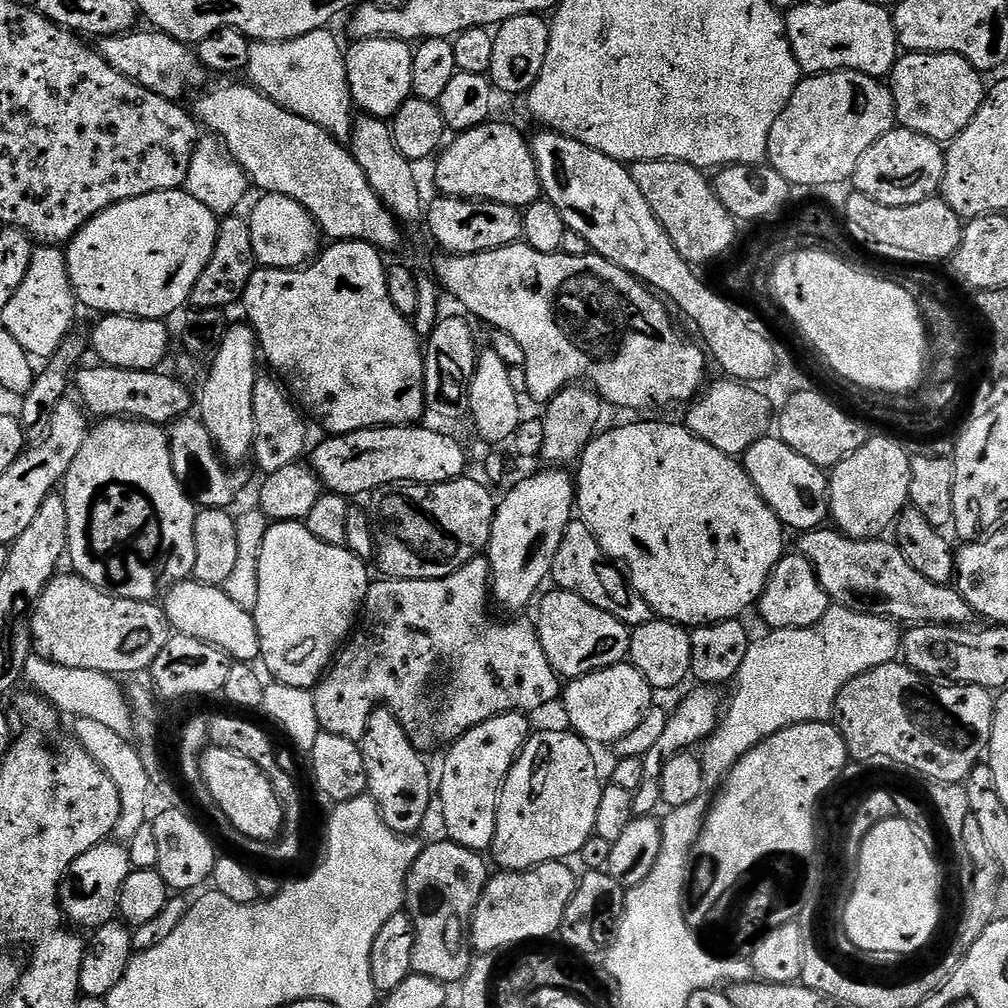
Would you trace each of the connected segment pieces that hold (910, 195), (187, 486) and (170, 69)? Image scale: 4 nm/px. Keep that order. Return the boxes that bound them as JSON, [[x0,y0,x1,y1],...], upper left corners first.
[[851,126,945,206],[167,415,240,509],[99,30,206,101]]

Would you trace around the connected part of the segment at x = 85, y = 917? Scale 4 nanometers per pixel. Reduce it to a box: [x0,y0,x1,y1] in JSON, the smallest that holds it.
[60,842,132,930]

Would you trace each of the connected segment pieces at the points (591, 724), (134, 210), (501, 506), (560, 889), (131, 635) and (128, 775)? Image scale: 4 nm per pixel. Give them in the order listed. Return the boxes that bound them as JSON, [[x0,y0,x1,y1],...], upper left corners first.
[[562,662,654,746],[66,190,217,320],[486,470,574,614],[470,860,578,954],[31,575,170,678],[74,718,149,842]]

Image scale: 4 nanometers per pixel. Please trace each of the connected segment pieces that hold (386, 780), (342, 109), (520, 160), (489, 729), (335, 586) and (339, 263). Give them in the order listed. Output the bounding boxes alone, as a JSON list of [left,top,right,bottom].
[[358,706,434,837],[246,28,354,142],[434,122,541,210],[438,712,529,853],[254,520,370,689],[242,240,426,436]]

